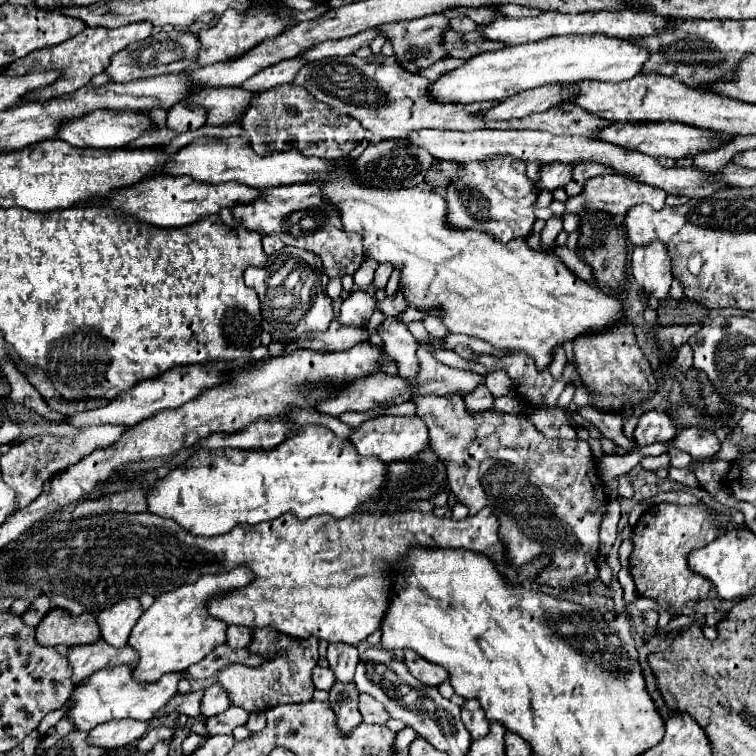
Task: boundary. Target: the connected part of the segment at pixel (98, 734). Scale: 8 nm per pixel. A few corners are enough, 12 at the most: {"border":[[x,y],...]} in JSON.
{"border":[[111,720],[89,734],[101,748],[137,742],[151,722]]}

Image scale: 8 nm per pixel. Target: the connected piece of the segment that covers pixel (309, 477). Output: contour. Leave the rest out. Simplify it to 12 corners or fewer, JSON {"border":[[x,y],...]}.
{"border":[[307,424],[273,450],[199,450],[147,512],[195,536],[285,512],[345,518],[387,464]]}

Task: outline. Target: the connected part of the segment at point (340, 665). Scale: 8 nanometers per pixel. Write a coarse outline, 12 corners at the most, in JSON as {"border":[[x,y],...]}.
{"border":[[329,644],[327,662],[337,680],[353,682],[359,662],[351,644]]}

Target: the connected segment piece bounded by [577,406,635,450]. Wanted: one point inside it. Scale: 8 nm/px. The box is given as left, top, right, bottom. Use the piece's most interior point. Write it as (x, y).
(611, 427)

